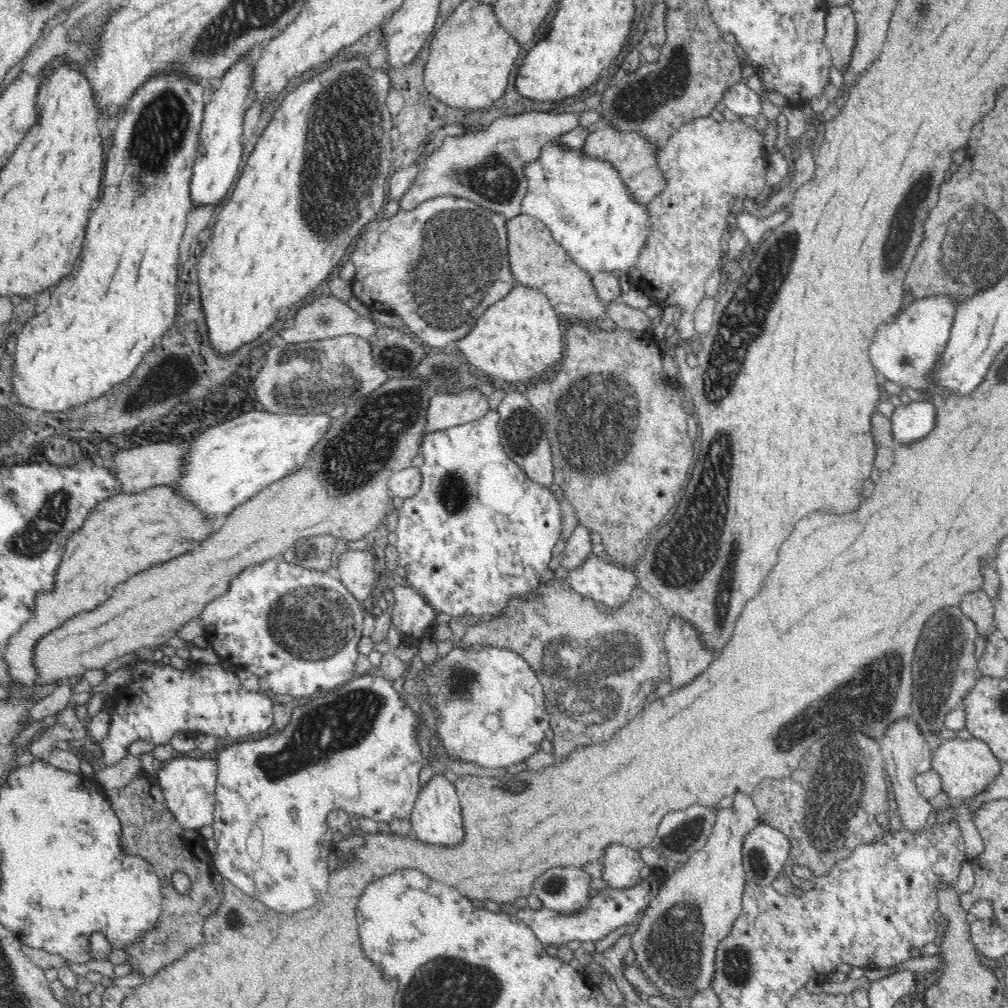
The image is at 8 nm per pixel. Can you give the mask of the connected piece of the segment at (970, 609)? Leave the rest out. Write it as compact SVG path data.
M982 588L967 594L959 604L962 614L976 623L978 636L988 634L994 626L992 604L992 600Z

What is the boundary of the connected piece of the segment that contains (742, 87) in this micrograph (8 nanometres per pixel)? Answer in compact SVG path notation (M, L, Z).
M735 83L725 90L723 102L727 108L727 114L738 116L758 117L761 113L760 96L745 83Z

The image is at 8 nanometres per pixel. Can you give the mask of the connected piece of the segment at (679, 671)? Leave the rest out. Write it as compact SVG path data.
M669 617L663 643L669 658L669 679L673 688L694 680L715 659L714 651L700 641L698 629L682 617Z

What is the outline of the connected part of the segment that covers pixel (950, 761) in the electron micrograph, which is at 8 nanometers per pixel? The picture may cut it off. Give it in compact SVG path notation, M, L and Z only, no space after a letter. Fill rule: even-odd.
M944 739L933 746L931 768L941 776L941 790L955 802L980 795L989 782L1001 771L1001 761L992 754L986 742L971 739Z

